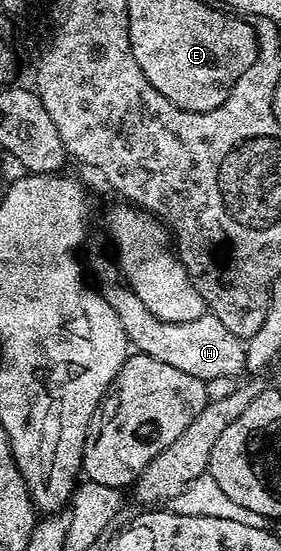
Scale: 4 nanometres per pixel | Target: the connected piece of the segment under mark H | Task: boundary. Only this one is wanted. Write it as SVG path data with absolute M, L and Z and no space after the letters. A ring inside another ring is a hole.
M94 234L88 235L83 245L83 260L97 278L100 293L106 303L117 313L121 326L125 329L128 343L142 354L149 354L162 363L181 368L191 376L203 381L217 376L240 377L246 364L246 343L244 339L230 332L229 328L217 320L210 312L201 317L190 318L183 322L162 321L157 315L149 312L141 298L133 292L122 275L116 259L105 256L103 240Z

